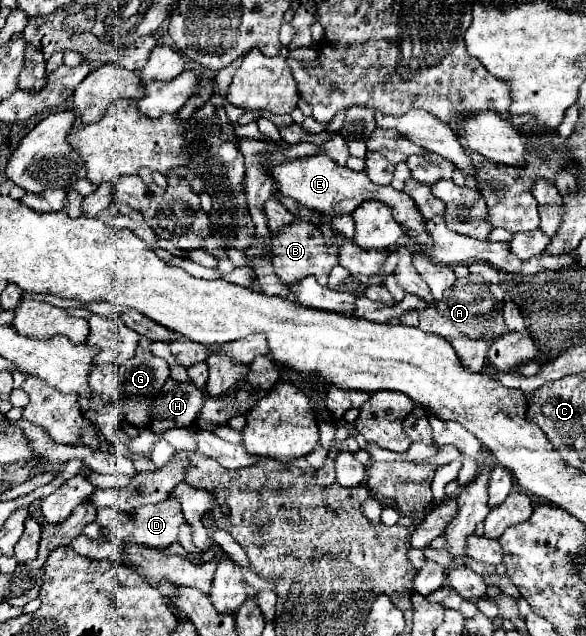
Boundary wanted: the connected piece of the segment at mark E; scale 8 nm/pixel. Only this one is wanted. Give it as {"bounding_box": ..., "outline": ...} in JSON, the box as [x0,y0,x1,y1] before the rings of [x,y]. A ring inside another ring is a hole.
{"bounding_box":[258,152,428,242],"outline":[[[262,152],[258,154],[262,160],[262,166],[266,170],[266,174],[274,180],[276,184],[276,194],[280,196],[290,196],[296,202],[300,202],[302,206],[308,206],[312,210],[324,212],[328,216],[342,216],[342,214],[350,214],[354,208],[358,208],[364,200],[376,198],[382,200],[386,204],[390,204],[396,212],[398,222],[402,222],[402,226],[408,228],[408,234],[418,238],[418,242],[428,242],[428,234],[424,230],[424,218],[418,214],[414,202],[410,202],[410,196],[406,192],[398,192],[392,186],[380,186],[370,182],[368,174],[362,172],[354,172],[346,166],[336,164],[332,158],[326,158],[324,154],[320,156],[304,156],[304,158],[286,158],[280,164],[272,162],[272,152]]]}

